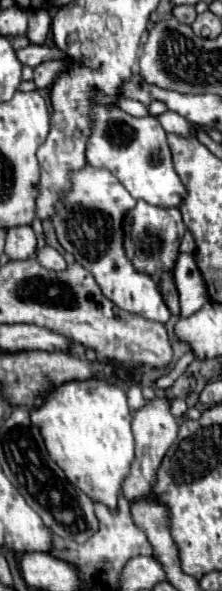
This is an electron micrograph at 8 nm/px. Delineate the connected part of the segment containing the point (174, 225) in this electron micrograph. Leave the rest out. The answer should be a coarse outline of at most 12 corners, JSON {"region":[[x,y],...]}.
{"region":[[138,201],[124,253],[180,313],[172,271],[186,227],[178,209]]}

